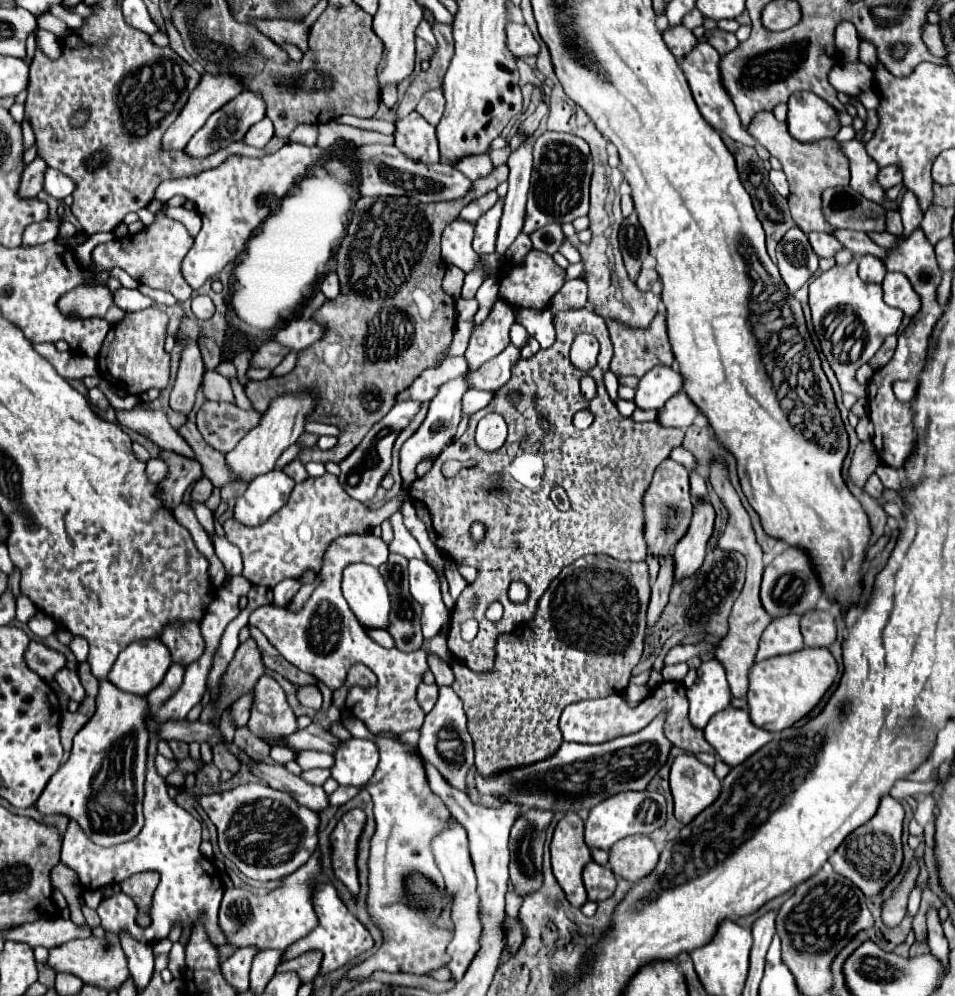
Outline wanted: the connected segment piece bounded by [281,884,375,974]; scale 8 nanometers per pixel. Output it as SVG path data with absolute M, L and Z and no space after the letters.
M315 884L313 886L313 894L311 894L311 902L313 902L313 908L315 908L315 914L319 918L319 926L305 938L293 942L291 946L287 946L283 950L283 960L281 962L287 962L287 960L293 960L305 952L311 952L311 950L319 950L323 954L323 960L321 960L321 968L319 968L319 974L327 974L327 972L333 972L341 966L345 966L347 962L355 960L357 956L361 956L363 952L371 950L375 946L369 930L349 912L349 908L339 900L335 888L331 884Z

